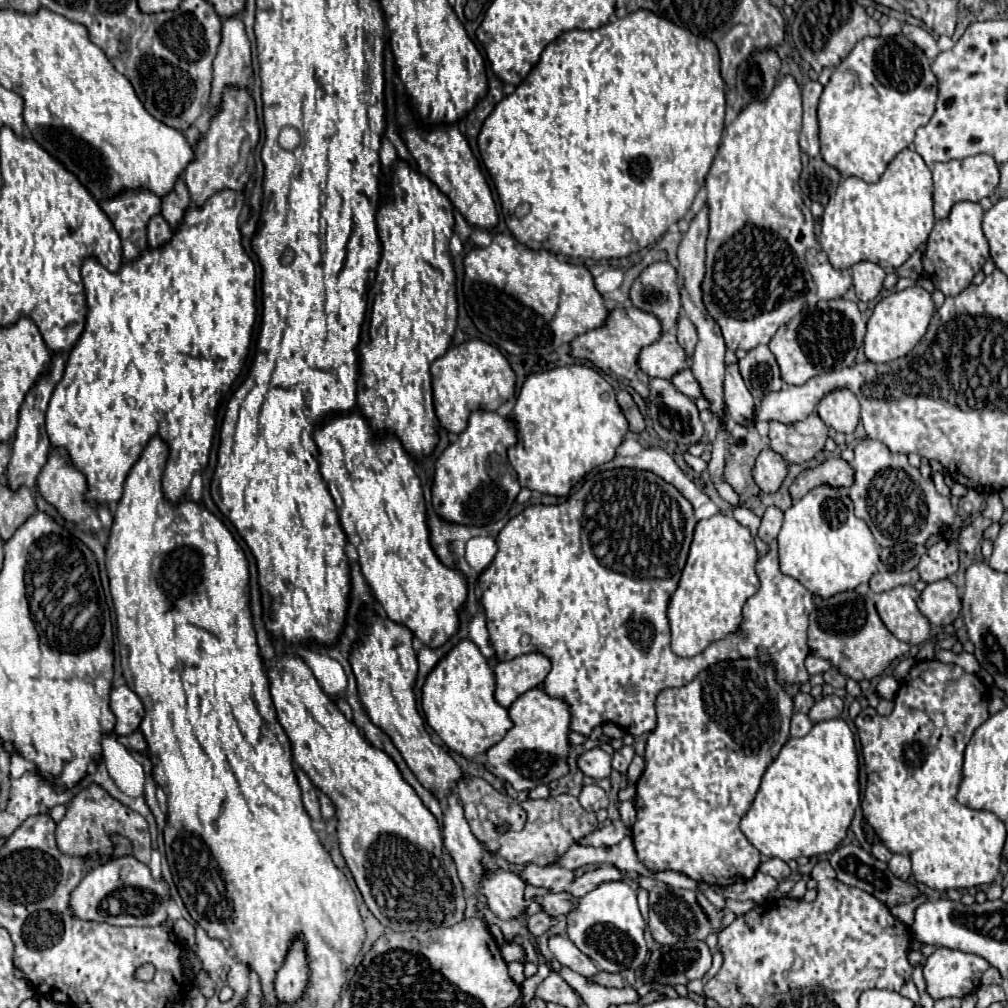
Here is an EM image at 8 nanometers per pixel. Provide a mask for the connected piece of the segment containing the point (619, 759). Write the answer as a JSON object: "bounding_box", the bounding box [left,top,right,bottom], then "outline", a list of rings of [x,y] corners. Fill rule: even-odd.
{"bounding_box":[612,746,634,776],"outline":[[[624,746],[624,748],[616,750],[614,756],[612,756],[612,768],[614,768],[616,772],[620,772],[622,776],[626,776],[632,758],[634,758],[634,748],[632,748],[632,746]]]}

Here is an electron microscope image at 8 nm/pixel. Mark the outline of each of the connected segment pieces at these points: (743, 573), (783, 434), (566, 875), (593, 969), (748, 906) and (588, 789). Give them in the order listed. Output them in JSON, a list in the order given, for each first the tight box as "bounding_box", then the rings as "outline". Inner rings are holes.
[{"bounding_box":[668,512,760,658],"outline":[[[718,512],[698,522],[678,590],[670,598],[668,618],[674,654],[692,658],[708,644],[724,640],[730,634],[740,634],[744,602],[760,588],[760,580],[754,572],[756,560],[754,536],[746,526],[736,522],[734,516]]]},{"bounding_box":[770,414,828,464],"outline":[[[810,414],[806,420],[796,424],[770,422],[770,448],[776,450],[786,462],[802,464],[812,460],[828,440],[828,428],[818,418]]]},{"bounding_box":[522,866,576,894],"outline":[[[528,866],[524,870],[524,876],[522,876],[528,884],[532,886],[538,886],[542,890],[546,890],[548,894],[550,892],[564,892],[568,884],[574,882],[576,878],[576,872],[574,870],[568,870],[568,868],[540,868],[540,866]]]},{"bounding_box":[550,936,600,978],"outline":[[[562,936],[550,938],[550,950],[554,952],[554,956],[560,964],[568,966],[570,970],[574,970],[586,978],[592,978],[600,972],[598,966],[590,958],[586,958],[568,938],[562,938]]]},{"bounding_box":[726,899,758,916],"outline":[[[729,899],[726,901],[727,907],[732,911],[736,916],[740,916],[748,913],[754,909],[758,904],[754,901],[748,900],[745,902],[740,902],[737,900]]]},{"bounding_box":[578,784,608,812],"outline":[[[596,784],[584,786],[582,792],[580,792],[580,796],[578,796],[578,800],[580,800],[582,808],[588,810],[588,812],[598,812],[600,808],[608,808],[608,796],[606,796],[606,792],[600,786],[596,786]]]}]

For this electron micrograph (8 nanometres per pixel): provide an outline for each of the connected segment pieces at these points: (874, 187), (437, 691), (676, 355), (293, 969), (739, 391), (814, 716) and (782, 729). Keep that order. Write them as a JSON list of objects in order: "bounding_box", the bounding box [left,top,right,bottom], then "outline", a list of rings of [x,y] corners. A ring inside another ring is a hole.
[{"bounding_box":[818,148,932,270],"outline":[[[906,148],[890,162],[876,184],[868,184],[860,178],[846,178],[838,186],[834,198],[830,198],[824,208],[818,240],[830,264],[838,270],[852,268],[864,260],[884,270],[896,270],[926,244],[932,226],[932,174],[922,156]]]},{"bounding_box":[422,640,514,760],"outline":[[[460,640],[458,646],[444,660],[440,660],[426,678],[422,688],[422,708],[426,720],[444,744],[466,760],[482,756],[514,726],[508,710],[496,702],[494,690],[494,670],[488,666],[486,658],[472,640]]]},{"bounding_box":[638,332,688,380],"outline":[[[664,332],[658,342],[646,346],[638,358],[640,368],[650,376],[650,378],[664,378],[670,380],[678,372],[686,370],[688,364],[688,354],[678,346],[678,340],[674,334]]]},{"bounding_box":[276,940,308,1004],"outline":[[[296,940],[276,978],[276,990],[284,1002],[292,1004],[302,996],[302,990],[306,988],[306,978],[308,978],[306,966],[308,962],[306,962],[304,944],[302,940]]]},{"bounding_box":[724,362,754,426],"outline":[[[738,362],[726,366],[724,400],[726,400],[726,408],[730,410],[732,420],[738,424],[750,426],[750,422],[746,422],[746,418],[750,418],[750,410],[754,410],[754,398],[740,376]]]},{"bounding_box":[808,694,844,722],"outline":[[[830,694],[830,696],[824,696],[820,702],[816,702],[808,716],[812,722],[824,722],[824,720],[832,720],[832,718],[838,718],[844,710],[844,702],[842,698],[838,698],[836,694]]]},{"bounding_box":[632,660,792,886],"outline":[[[734,660],[734,662],[720,662],[718,666],[712,666],[710,670],[704,670],[694,678],[694,682],[682,686],[682,688],[666,688],[662,694],[656,698],[656,712],[658,712],[658,726],[654,732],[650,732],[648,742],[646,742],[646,768],[644,774],[636,782],[636,824],[632,826],[632,840],[634,848],[638,854],[638,860],[652,872],[660,870],[672,870],[686,874],[688,878],[696,882],[706,882],[710,886],[732,886],[736,882],[746,882],[750,880],[758,868],[760,868],[760,854],[746,842],[746,836],[740,830],[740,820],[742,816],[750,810],[756,792],[762,782],[762,774],[766,768],[774,762],[774,758],[780,754],[780,748],[788,742],[790,738],[790,720],[792,720],[792,698],[786,694],[786,690],[774,680],[774,670],[770,666],[762,666],[758,660]]]}]

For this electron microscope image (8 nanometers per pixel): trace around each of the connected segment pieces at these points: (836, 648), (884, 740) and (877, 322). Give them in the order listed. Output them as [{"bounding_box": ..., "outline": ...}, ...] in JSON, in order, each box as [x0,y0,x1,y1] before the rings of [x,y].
[{"bounding_box":[810,590,910,682],"outline":[[[846,590],[832,598],[816,598],[816,608],[810,614],[810,650],[814,656],[830,660],[840,672],[850,676],[856,682],[872,680],[878,676],[894,658],[910,650],[908,642],[894,638],[884,622],[880,620],[874,602],[868,596],[858,594],[856,590]]]},{"bounding_box":[856,660,1006,890],"outline":[[[928,660],[910,668],[894,698],[894,710],[888,718],[866,712],[856,718],[856,728],[862,744],[862,754],[868,772],[868,784],[862,798],[862,810],[868,824],[880,840],[894,852],[906,854],[912,860],[912,874],[918,882],[934,890],[964,890],[988,886],[1000,872],[1000,856],[1006,840],[1004,822],[986,810],[972,810],[956,800],[962,782],[962,764],[970,734],[986,722],[990,692],[976,676],[964,672],[958,664]]]},{"bounding_box":[864,286,936,362],"outline":[[[912,286],[902,292],[894,292],[888,298],[882,298],[874,314],[868,320],[868,330],[864,336],[864,352],[870,362],[892,362],[910,354],[910,350],[922,340],[926,328],[934,316],[936,308],[932,302],[932,294],[926,292],[922,286]]]}]

